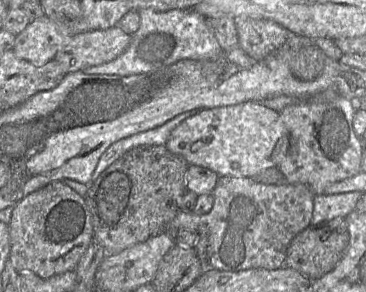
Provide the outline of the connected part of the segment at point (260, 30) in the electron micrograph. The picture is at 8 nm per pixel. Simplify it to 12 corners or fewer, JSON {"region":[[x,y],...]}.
{"region":[[234,18],[239,47],[262,60],[289,38],[266,19]]}

